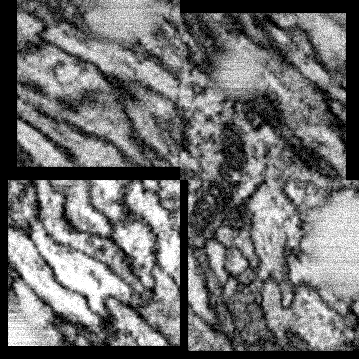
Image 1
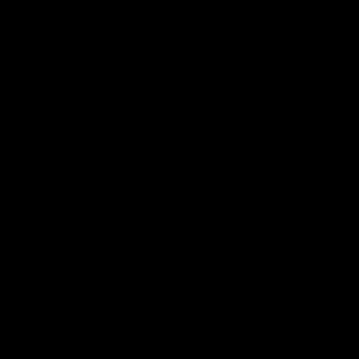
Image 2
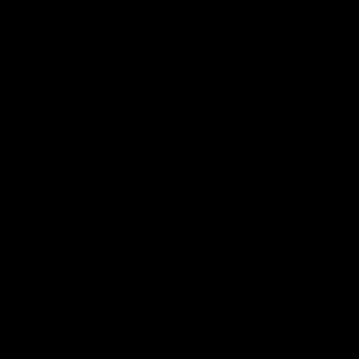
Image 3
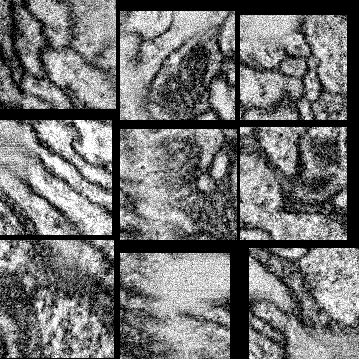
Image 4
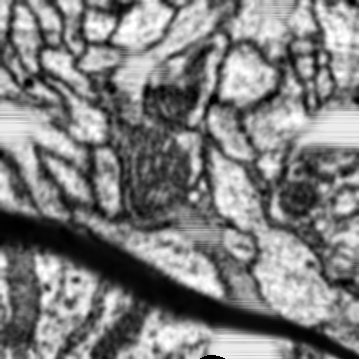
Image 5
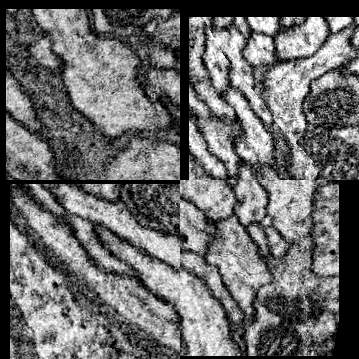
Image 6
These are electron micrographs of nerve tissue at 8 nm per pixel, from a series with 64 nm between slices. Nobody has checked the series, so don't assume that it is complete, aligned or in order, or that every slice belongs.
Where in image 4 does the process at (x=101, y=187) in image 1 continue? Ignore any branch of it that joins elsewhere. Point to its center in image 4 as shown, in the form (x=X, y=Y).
(x=48, y=10)

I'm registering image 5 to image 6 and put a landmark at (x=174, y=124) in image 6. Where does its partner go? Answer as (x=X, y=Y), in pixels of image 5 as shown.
(x=358, y=312)

